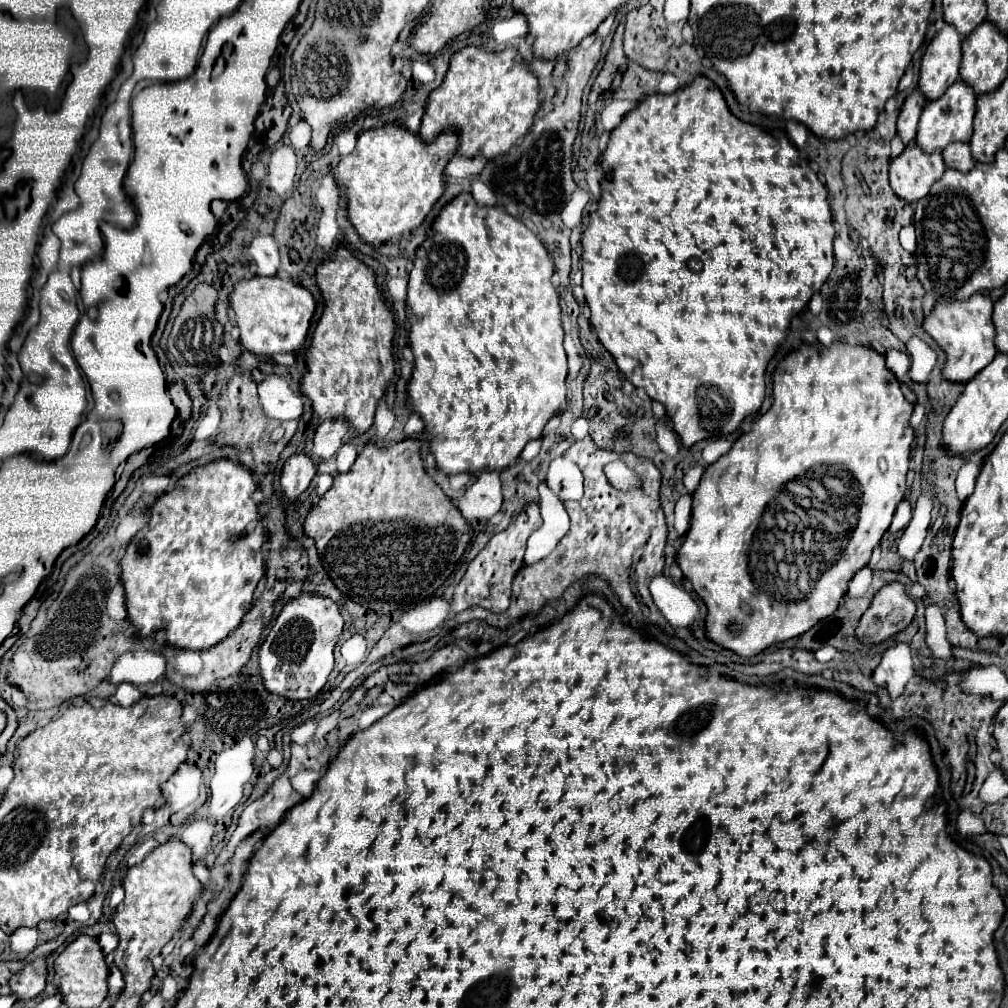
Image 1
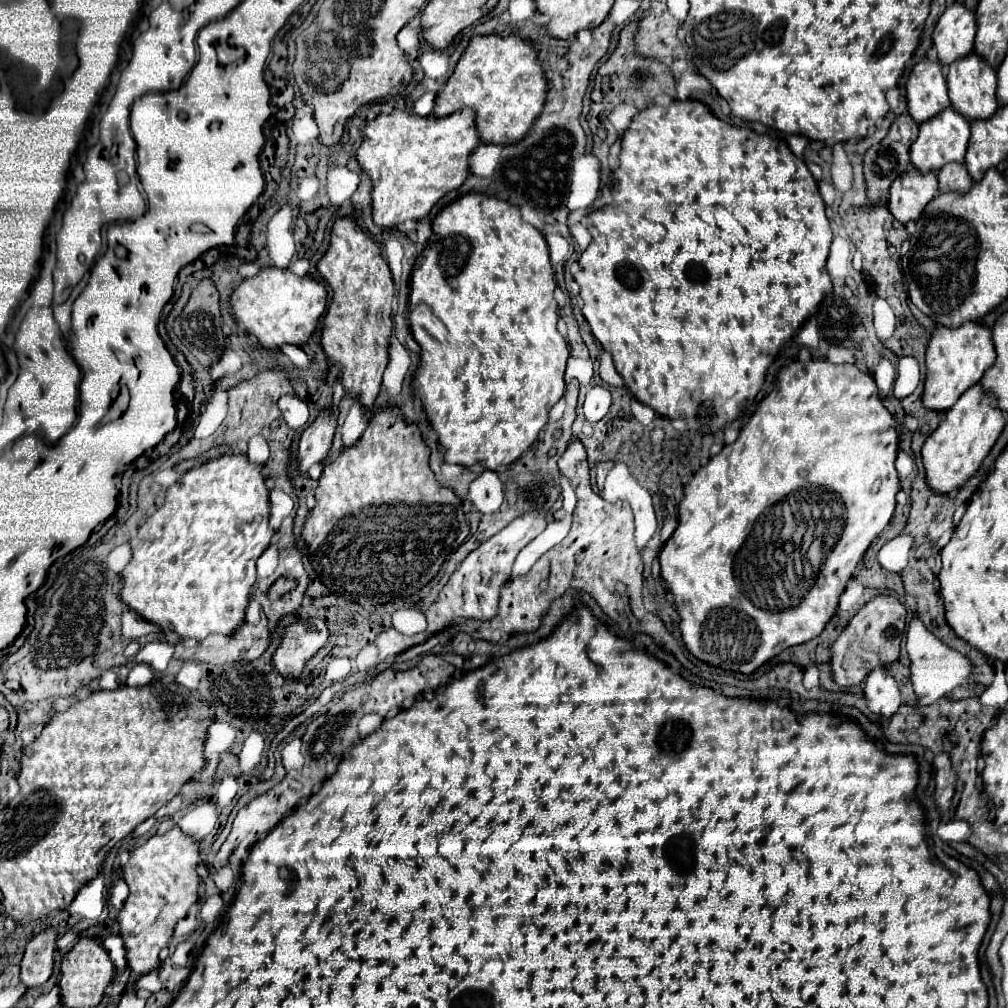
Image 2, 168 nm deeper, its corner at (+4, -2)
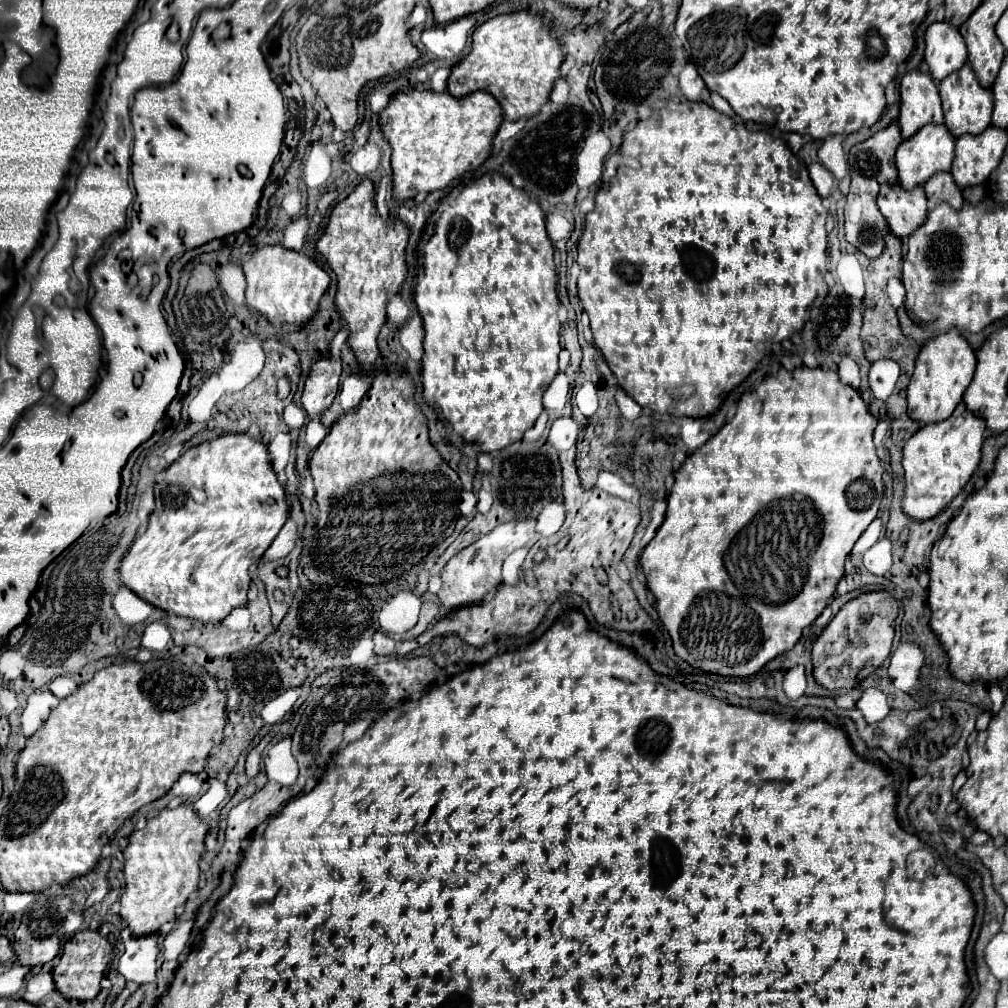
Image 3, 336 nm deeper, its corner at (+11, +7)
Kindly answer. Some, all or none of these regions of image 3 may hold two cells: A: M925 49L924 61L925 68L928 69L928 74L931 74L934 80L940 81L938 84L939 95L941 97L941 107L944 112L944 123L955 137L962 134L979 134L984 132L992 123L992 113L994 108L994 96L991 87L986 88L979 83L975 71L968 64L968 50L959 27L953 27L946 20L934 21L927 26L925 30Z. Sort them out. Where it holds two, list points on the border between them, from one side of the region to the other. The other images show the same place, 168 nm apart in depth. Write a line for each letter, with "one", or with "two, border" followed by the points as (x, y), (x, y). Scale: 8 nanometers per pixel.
A: two, border (967, 63), (947, 74), (940, 81)

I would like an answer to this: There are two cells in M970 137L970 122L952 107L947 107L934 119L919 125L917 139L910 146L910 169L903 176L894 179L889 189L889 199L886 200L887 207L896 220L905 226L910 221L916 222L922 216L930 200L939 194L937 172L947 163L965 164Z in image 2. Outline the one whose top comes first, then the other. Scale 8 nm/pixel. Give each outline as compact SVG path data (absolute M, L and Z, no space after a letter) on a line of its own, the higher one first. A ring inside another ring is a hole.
M947 107L934 119L919 125L917 139L910 146L911 166L918 169L922 174L930 174L932 171L940 172L947 163L965 164L970 137L970 122L964 119L964 116L960 115L954 108Z
M910 166L907 173L896 177L891 183L886 204L895 219L905 226L910 221L916 222L930 200L938 194L937 172L922 174Z

